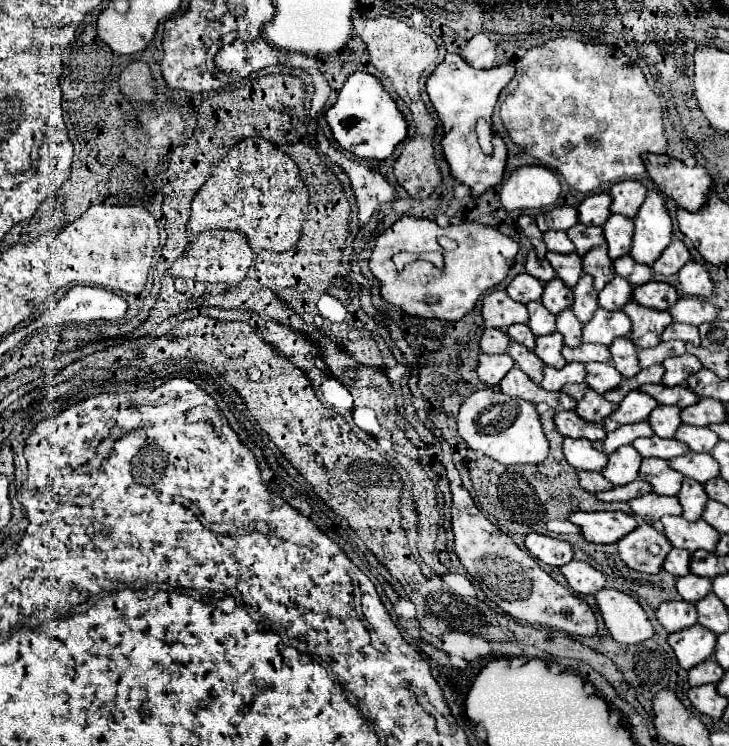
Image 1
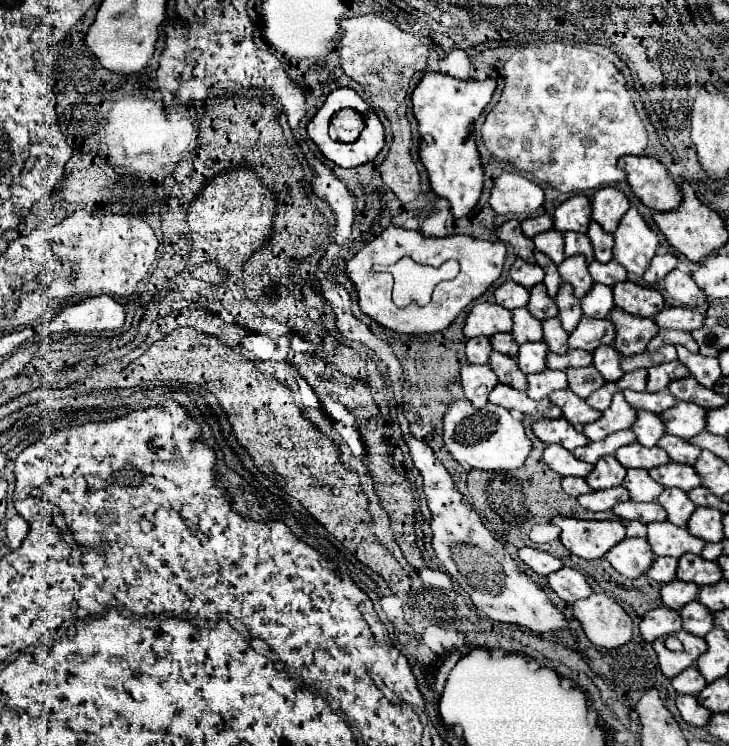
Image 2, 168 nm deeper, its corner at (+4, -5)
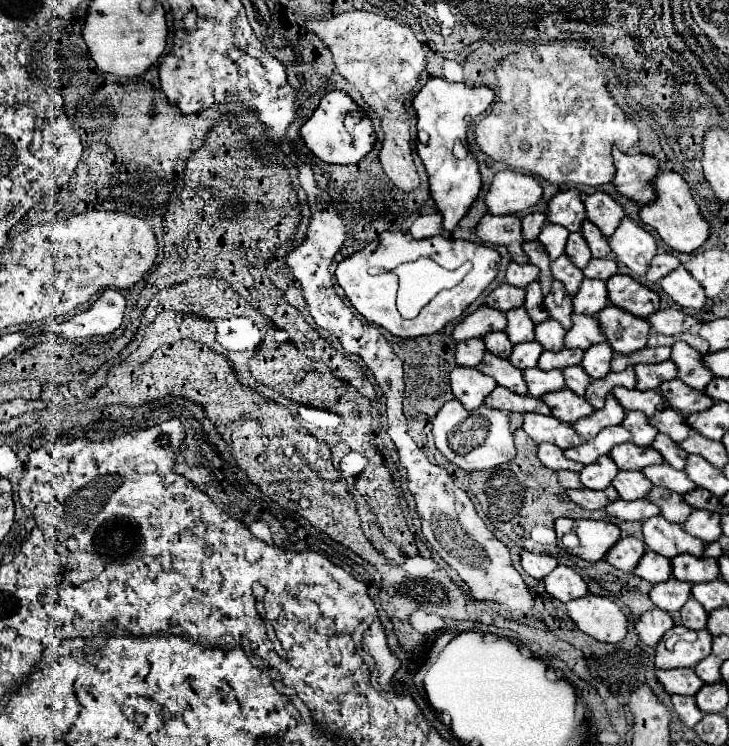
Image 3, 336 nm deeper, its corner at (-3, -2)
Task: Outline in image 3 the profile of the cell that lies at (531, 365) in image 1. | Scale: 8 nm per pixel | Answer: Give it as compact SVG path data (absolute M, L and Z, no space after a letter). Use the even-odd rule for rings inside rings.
M484 353L484 359L476 365L476 369L484 375L490 375L496 379L498 385L518 393L518 395L528 395L528 387L522 379L522 371L512 367L512 363L508 359L502 359L502 357L496 357L492 353Z

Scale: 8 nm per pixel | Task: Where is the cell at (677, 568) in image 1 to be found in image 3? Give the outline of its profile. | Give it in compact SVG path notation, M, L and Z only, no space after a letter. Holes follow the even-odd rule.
M646 551L642 555L642 559L638 561L634 575L638 575L640 579L656 585L656 583L668 581L672 577L672 563L670 563L670 559L664 559L662 555Z

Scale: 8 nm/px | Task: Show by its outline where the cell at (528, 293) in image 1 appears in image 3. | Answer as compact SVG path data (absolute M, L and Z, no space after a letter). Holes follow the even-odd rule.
M500 285L496 287L488 297L486 297L486 305L492 309L498 309L502 313L522 307L524 305L524 289L516 289L512 285Z

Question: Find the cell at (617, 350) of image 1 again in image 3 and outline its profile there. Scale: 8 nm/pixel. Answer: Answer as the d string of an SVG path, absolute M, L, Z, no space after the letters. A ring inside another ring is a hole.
M608 343L602 345L592 345L590 349L584 351L582 357L582 369L592 377L592 379L602 379L604 375L610 373L610 359L612 359L612 349Z

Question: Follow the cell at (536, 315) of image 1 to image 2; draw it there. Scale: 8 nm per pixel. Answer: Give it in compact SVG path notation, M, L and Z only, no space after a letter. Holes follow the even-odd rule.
M527 308L513 310L513 330L511 330L511 334L513 334L513 338L515 338L517 344L543 340L541 326L543 326L543 322L537 320L537 318L533 318Z

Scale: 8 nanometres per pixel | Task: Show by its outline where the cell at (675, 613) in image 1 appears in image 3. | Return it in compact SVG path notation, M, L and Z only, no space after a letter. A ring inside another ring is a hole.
M650 609L646 613L642 613L636 623L634 629L638 633L638 637L642 639L642 643L646 643L648 647L656 647L656 643L674 627L672 617L664 611L658 609Z

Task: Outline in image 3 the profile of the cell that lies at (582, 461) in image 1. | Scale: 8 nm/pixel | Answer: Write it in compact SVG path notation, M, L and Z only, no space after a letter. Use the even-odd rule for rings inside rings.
M540 443L538 445L538 459L544 467L552 469L552 471L560 471L560 469L568 469L568 471L580 471L584 465L570 461L564 457L562 449L552 445L552 443Z

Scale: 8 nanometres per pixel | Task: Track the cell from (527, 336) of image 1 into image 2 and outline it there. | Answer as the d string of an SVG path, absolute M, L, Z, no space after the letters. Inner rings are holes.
M493 334L491 342L493 342L493 350L499 350L511 358L519 354L519 344L513 340L511 334Z

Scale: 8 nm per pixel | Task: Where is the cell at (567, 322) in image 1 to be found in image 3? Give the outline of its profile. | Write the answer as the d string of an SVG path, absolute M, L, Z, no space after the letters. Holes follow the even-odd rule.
M546 319L536 325L534 329L536 341L546 349L546 351L560 351L564 347L564 335L566 331L556 323L554 319Z

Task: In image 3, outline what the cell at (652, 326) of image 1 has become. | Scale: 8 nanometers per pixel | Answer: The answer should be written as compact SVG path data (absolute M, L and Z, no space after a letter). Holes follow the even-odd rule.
M606 305L596 319L614 353L634 353L648 341L648 321L634 317L616 305Z

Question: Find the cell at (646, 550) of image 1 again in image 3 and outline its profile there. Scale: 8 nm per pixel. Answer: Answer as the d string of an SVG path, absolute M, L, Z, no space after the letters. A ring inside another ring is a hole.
M624 537L606 553L604 559L616 569L632 573L636 569L640 555L644 555L644 551L646 551L644 541L634 539L634 537Z

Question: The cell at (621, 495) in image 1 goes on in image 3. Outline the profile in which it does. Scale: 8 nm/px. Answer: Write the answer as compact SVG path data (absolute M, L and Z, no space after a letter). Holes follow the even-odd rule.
M606 487L602 491L594 491L594 489L570 489L566 491L568 499L574 501L576 505L584 507L584 509L604 509L606 503L612 503L618 499L616 489L614 487Z

